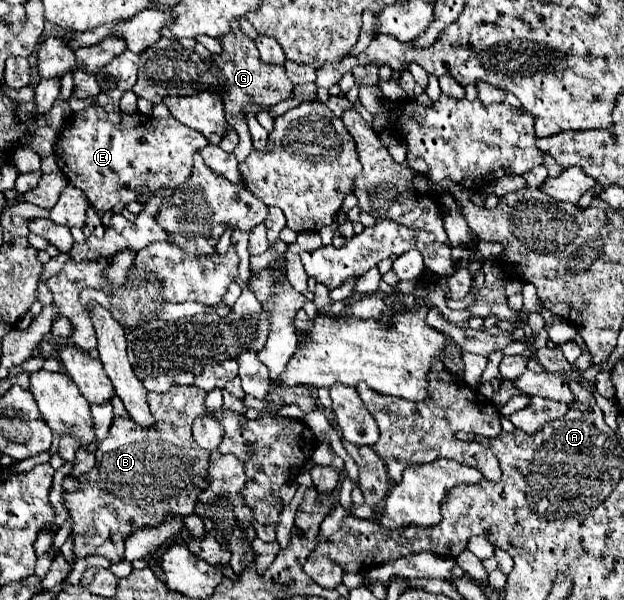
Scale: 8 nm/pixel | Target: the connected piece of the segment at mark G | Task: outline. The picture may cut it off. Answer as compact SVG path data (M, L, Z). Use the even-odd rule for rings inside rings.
M238 20L232 22L232 36L224 36L222 38L222 104L224 104L224 114L226 120L230 122L232 128L238 130L238 146L234 148L234 156L238 162L244 162L250 154L252 148L252 140L250 140L250 132L246 126L246 118L244 112L240 108L256 102L262 106L272 106L274 102L284 102L294 98L294 84L288 80L284 66L274 66L274 64L266 64L260 60L258 48L254 44L254 40L250 40L238 26Z

